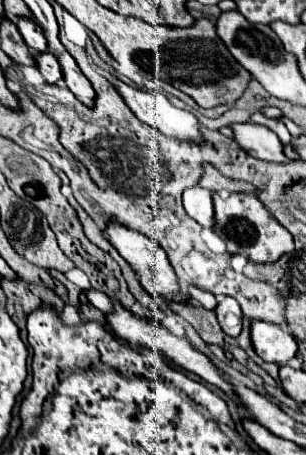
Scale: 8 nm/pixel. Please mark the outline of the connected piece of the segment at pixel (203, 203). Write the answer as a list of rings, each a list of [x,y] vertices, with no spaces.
[[[200,187],[184,191],[184,209],[186,213],[198,221],[206,229],[214,229],[214,205],[212,193]]]

